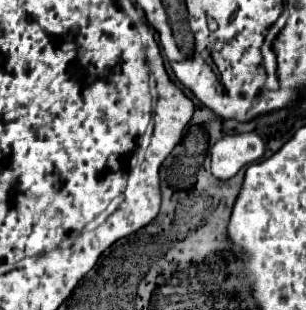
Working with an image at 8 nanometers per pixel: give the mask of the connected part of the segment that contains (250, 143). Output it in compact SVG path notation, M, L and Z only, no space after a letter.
M255 131L225 135L211 147L211 173L217 175L217 179L229 179L247 163L257 161L263 151L265 143Z

